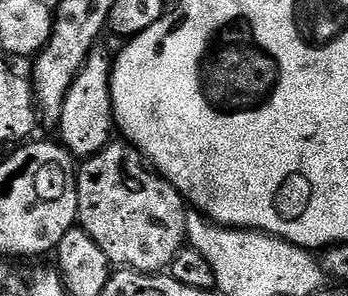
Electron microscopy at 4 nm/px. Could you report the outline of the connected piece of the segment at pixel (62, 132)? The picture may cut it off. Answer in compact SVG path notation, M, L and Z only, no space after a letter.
M96 48L90 53L88 60L84 60L76 80L72 80L72 88L68 88L68 96L64 100L64 109L60 112L60 120L56 127L61 145L65 146L66 151L76 160L96 156L110 145L116 134L112 104L114 58L108 51L102 49Z

